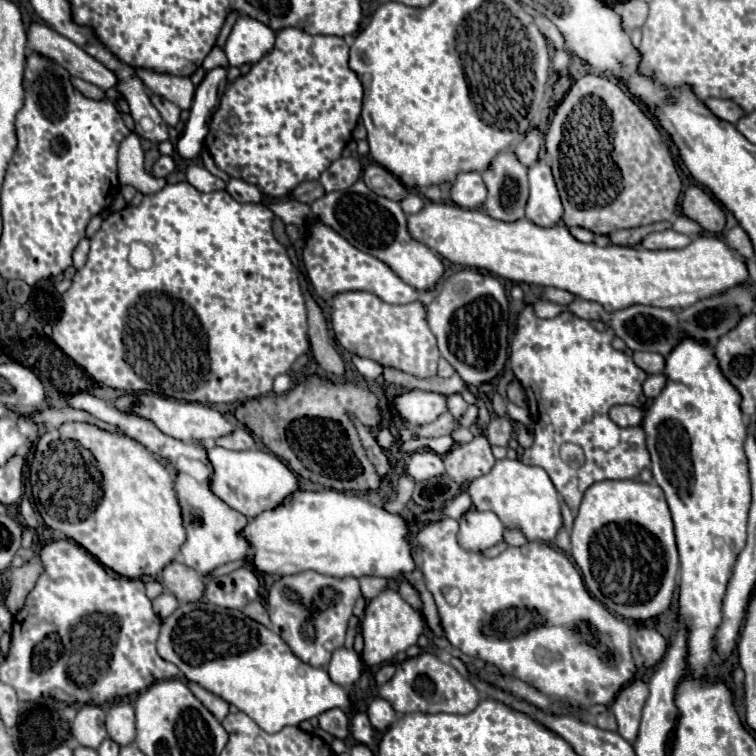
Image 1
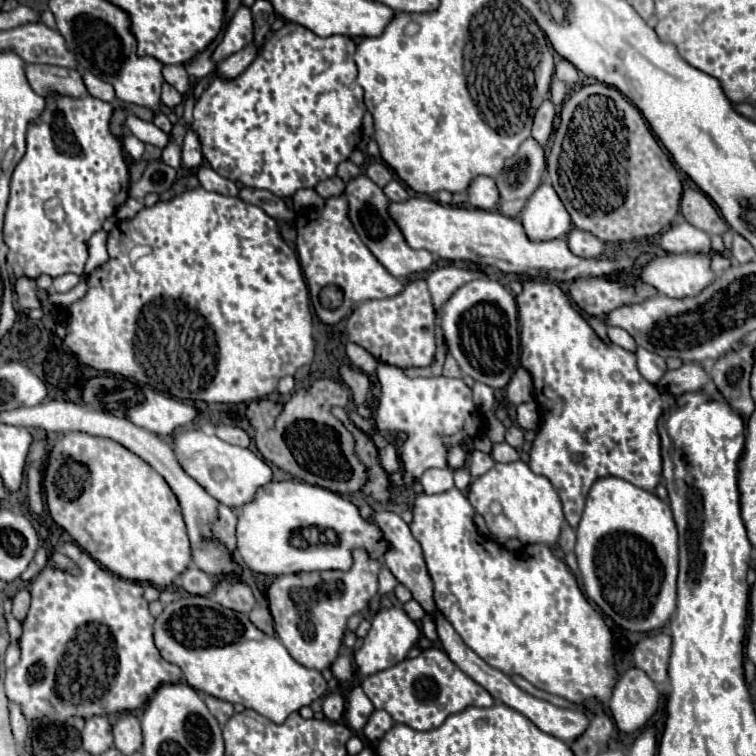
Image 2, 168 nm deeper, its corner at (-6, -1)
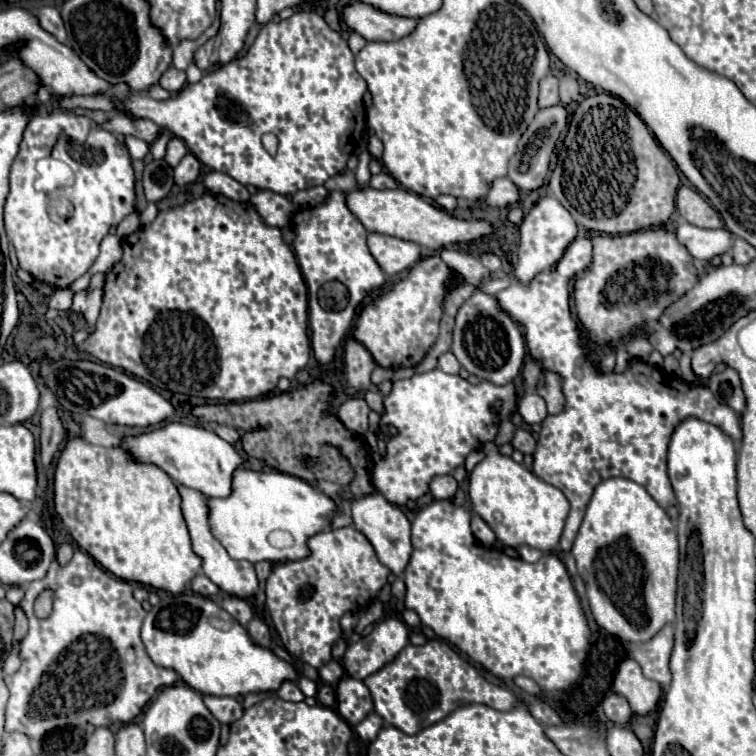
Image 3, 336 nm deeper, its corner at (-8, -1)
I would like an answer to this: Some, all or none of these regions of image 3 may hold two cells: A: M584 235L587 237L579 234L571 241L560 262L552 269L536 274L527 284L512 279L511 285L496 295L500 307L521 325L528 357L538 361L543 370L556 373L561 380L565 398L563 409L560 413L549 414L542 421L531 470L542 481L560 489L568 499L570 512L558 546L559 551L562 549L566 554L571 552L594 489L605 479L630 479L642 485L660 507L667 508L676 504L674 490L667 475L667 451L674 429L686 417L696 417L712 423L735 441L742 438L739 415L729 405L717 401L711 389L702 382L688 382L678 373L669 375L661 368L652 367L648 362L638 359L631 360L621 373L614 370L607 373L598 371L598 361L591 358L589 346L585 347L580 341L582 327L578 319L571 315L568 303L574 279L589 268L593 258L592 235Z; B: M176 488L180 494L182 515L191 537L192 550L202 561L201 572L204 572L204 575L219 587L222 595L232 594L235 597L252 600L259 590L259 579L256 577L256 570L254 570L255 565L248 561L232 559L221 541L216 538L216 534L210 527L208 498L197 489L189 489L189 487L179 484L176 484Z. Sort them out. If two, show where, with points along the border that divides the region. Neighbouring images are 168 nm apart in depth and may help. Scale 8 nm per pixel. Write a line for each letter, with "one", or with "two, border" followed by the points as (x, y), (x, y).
A: one
B: one

